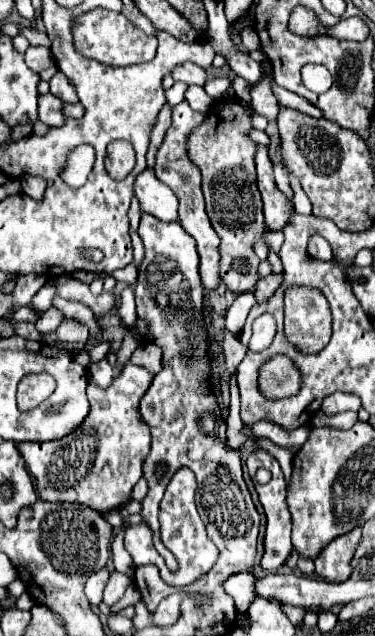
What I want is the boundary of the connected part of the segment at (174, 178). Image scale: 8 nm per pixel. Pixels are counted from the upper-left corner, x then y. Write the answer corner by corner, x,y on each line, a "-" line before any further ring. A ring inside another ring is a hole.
183,100
173,108
173,124
169,132
165,134
165,140
157,152
157,164
155,164
155,176
165,182
175,196
179,198
179,224
195,238
197,242
197,252
201,256
201,280
207,290
215,290
221,284
221,274
219,274
219,236
209,224
209,218
205,214
205,202
203,202
203,192
201,192
201,172
195,168
195,164
187,158
185,150
185,140
189,132
199,126
205,120
203,112
195,112
189,108
189,104

